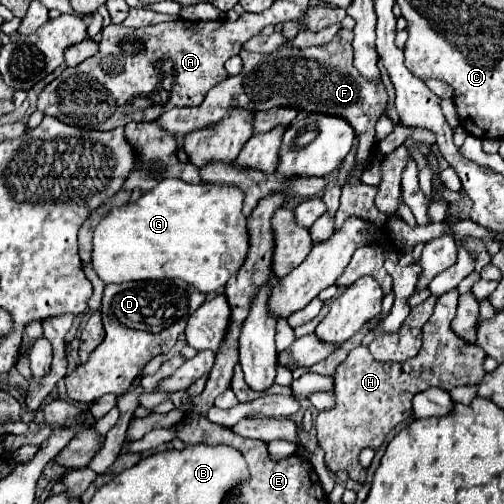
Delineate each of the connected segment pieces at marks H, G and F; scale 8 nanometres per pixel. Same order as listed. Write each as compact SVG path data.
M451 289L437 299L435 311L423 327L421 351L413 359L403 363L381 363L373 359L367 345L357 345L337 367L333 393L335 405L321 411L315 421L319 447L325 451L325 465L329 471L347 471L351 479L363 483L365 471L357 461L359 451L363 447L379 449L389 431L411 417L411 399L417 393L429 387L451 391L457 385L475 385L483 379L485 351L481 351L475 343L463 343L463 339L459 339L449 327L455 317L457 303L457 289Z
M165 179L135 203L113 209L101 219L93 233L93 269L105 283L147 281L147 279L183 279L201 293L215 293L225 287L249 251L247 217L243 215L245 193L235 185L197 183L189 185L181 179Z
M341 29L335 39L323 47L309 47L309 49L293 49L293 47L283 47L271 55L261 55L261 53L251 53L241 49L239 55L245 55L245 69L237 75L237 77L227 77L223 83L219 83L217 87L213 87L201 105L197 107L173 107L169 111L165 111L157 121L157 125L161 125L161 129L169 135L185 135L189 131L195 131L197 127L205 127L211 125L219 119L225 117L227 109L231 107L245 107L245 109L255 109L255 111L267 111L275 105L291 105L291 107L299 107L305 111L325 111L331 115L345 115L345 119L349 119L349 123L353 123L353 129L357 131L357 139L359 139L359 147L357 147L357 163L363 163L367 159L367 155L371 153L371 149L375 147L375 123L381 117L381 113L387 107L387 93L383 83L373 83L367 81L355 67L353 67L353 49L351 49L351 41L353 41L353 31Z

